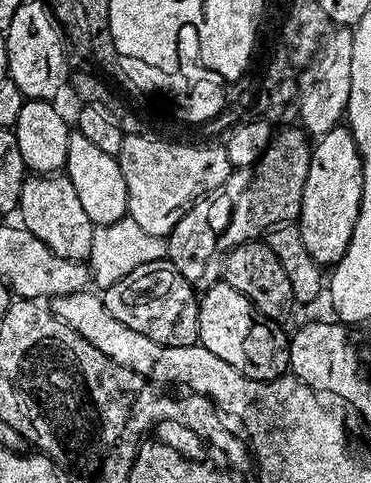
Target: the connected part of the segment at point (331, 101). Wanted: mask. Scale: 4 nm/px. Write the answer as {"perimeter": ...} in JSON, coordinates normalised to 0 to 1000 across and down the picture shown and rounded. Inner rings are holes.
{"perimeter":[[[914,54],[903,68],[884,72],[868,85],[865,106],[844,143],[849,168],[825,176],[822,188],[801,207],[801,248],[830,284],[857,286],[887,277],[887,269],[916,263],[933,242],[941,219],[941,178],[951,178],[951,79],[954,64],[935,54]],[[892,75],[892,77],[889,77]],[[819,197],[819,199],[817,199]],[[817,199],[817,201],[814,201]]]}

